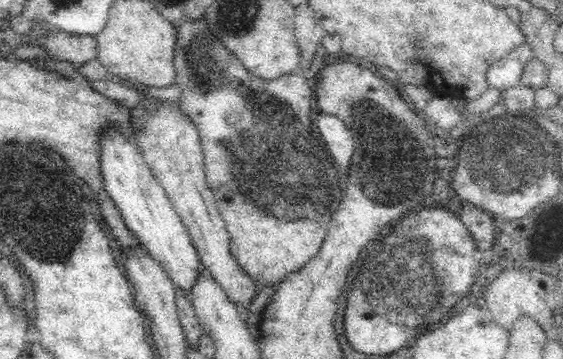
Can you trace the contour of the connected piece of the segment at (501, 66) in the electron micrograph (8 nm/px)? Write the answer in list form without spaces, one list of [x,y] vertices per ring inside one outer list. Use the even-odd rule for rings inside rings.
[[[523,39],[518,46],[497,60],[487,70],[487,81],[489,86],[508,88],[520,85],[521,74],[527,62],[535,58],[533,43],[529,39]]]

